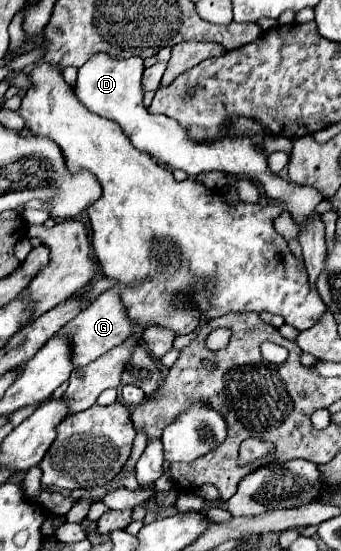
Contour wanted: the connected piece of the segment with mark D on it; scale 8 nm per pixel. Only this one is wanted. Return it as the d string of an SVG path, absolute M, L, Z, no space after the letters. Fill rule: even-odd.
M95 54L89 58L85 66L79 68L79 78L75 84L75 96L87 110L93 114L99 114L107 120L119 122L123 132L131 138L131 142L151 154L157 162L167 164L169 168L179 168L185 170L191 178L209 172L209 170L221 170L227 174L239 174L247 176L255 182L261 184L265 194L269 198L277 198L287 202L289 212L295 220L307 218L311 210L323 200L323 196L309 186L293 186L287 180L281 180L275 176L269 166L267 166L267 154L263 152L263 144L255 138L249 136L239 136L239 138L217 138L209 142L195 142L189 138L185 128L179 126L179 122L169 120L167 116L155 116L149 114L147 108L143 106L143 90L141 90L141 74L143 74L143 58L111 58L109 54Z

